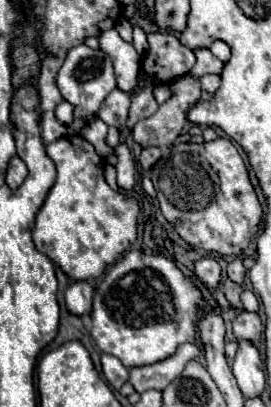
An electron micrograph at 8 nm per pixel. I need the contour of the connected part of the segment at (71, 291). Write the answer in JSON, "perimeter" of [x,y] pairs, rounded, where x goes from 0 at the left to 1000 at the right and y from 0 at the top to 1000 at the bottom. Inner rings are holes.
{"perimeter":[[[266,693],[236,722],[244,757],[273,776],[325,771],[339,762],[339,703],[325,693]]]}

